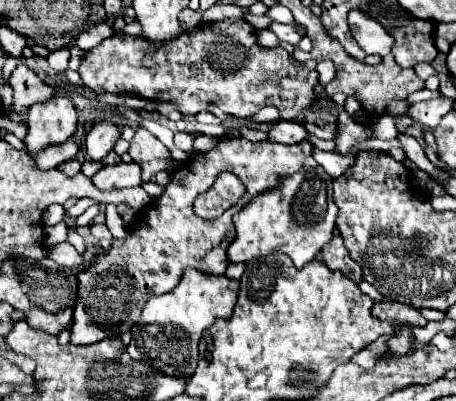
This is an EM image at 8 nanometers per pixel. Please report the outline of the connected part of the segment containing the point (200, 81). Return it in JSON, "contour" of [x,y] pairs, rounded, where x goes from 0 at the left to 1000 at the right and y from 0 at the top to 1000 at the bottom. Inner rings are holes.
{"contour":[[[493,47],[476,57],[445,57],[414,82],[397,82],[371,112],[349,117],[340,132],[327,127],[327,112],[309,92],[287,87],[248,87],[226,97],[213,117],[195,122],[178,147],[173,187],[182,212],[208,232],[296,232],[336,252],[379,252],[401,287],[428,287],[454,272],[454,257],[476,257],[493,282],[511,292],[555,292],[581,262],[603,262],[616,277],[621,297],[647,297],[669,267],[691,252],[686,217],[695,202],[695,177],[647,167],[634,152],[634,132],[621,117],[577,122],[559,107],[555,67],[537,47]],[[529,87],[546,87],[546,117],[529,107]]]}

